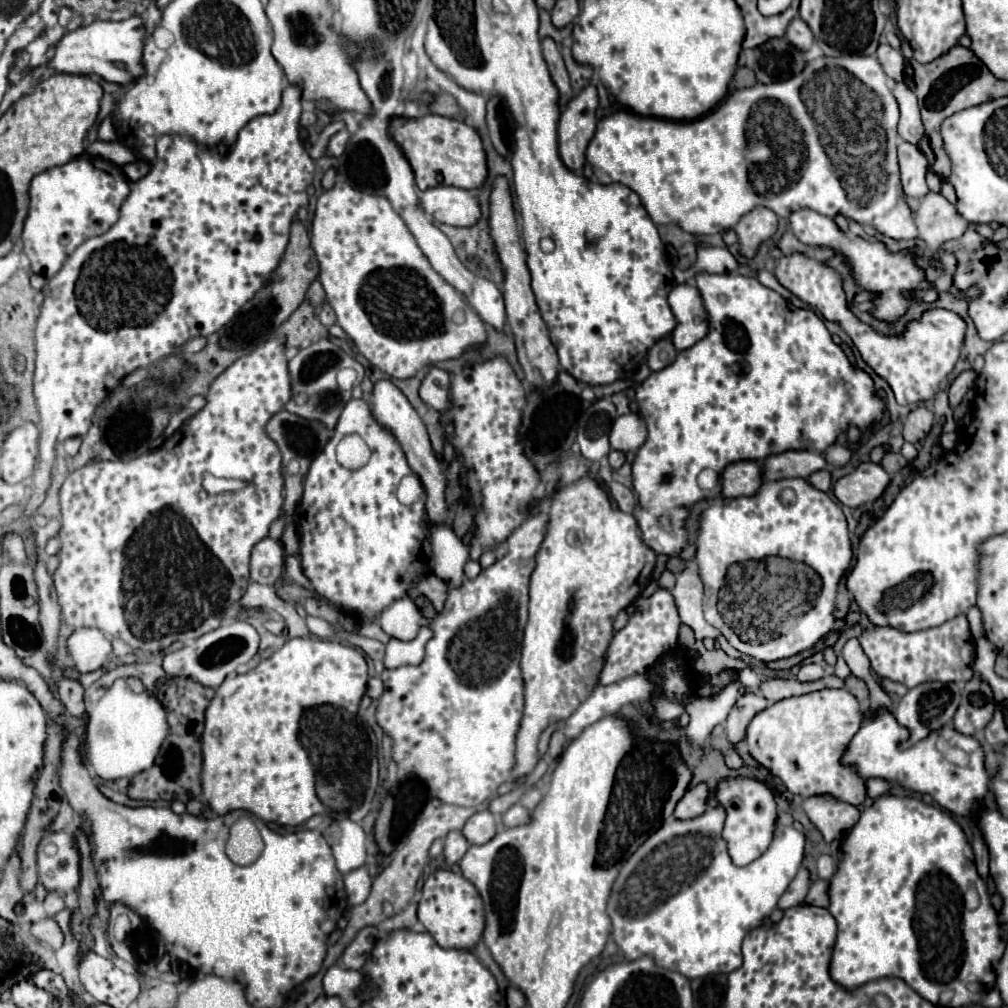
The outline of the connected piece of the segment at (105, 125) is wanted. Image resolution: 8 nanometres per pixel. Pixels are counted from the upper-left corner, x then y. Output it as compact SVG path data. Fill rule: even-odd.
M104 120L104 122L100 123L98 136L100 140L106 142L114 141L114 138L117 139L117 134L114 132L114 126L112 126L110 120Z

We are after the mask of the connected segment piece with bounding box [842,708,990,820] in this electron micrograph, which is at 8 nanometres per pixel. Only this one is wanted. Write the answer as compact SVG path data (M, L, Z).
M878 708L872 716L868 714L868 710L864 710L862 728L850 740L842 756L842 764L854 766L862 780L882 778L910 792L928 792L944 810L966 816L970 820L970 812L978 808L978 800L988 794L990 784L990 776L984 766L986 752L982 742L974 736L960 734L946 724L946 728L940 728L938 732L934 732L934 736L928 736L926 740L920 740L910 748L898 750L898 744L908 740L908 736L910 730L902 728L888 708Z

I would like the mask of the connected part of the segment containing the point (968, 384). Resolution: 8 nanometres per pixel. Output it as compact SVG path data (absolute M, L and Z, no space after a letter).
M974 368L964 370L964 372L960 372L960 374L956 376L956 380L952 382L952 386L950 386L950 390L948 390L948 394L950 394L950 406L952 406L952 408L956 408L956 406L960 404L960 400L964 398L964 394L976 384L976 378L978 378L978 374L976 374Z

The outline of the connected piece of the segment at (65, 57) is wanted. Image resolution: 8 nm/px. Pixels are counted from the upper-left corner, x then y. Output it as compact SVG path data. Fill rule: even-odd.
M132 16L128 20L96 20L86 26L78 26L72 32L66 32L54 48L54 58L48 62L56 72L68 74L98 74L108 82L126 84L136 80L142 70L142 38L144 26L140 18Z

